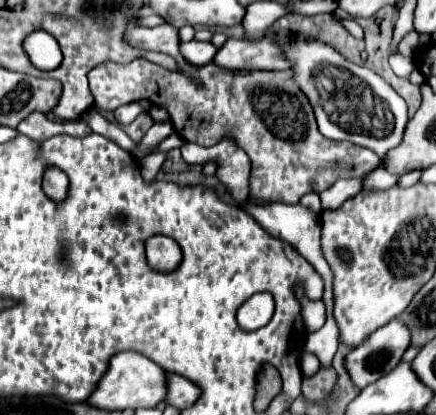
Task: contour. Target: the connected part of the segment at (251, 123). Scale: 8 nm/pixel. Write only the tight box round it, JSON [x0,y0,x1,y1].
[88,24,378,204]

